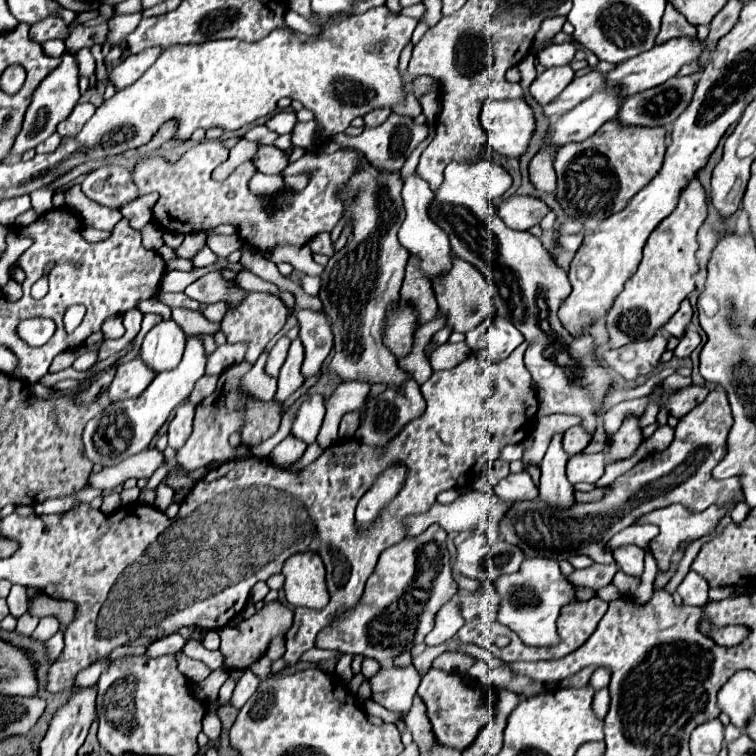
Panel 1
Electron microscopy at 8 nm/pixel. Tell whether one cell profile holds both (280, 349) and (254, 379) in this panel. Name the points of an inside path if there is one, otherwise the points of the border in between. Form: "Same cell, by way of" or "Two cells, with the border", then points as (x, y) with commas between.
Two cells, with the border (268, 353), (267, 363), (265, 364), (264, 371), (269, 376), (272, 376), (272, 380), (277, 380)

